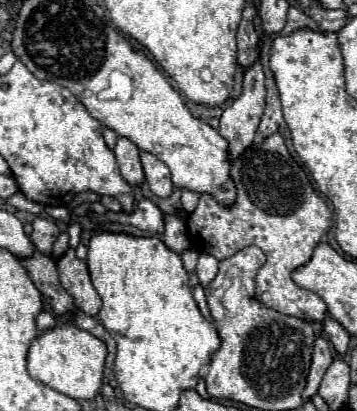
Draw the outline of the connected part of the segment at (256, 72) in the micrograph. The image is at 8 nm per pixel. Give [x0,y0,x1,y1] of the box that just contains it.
[219,59,265,161]

